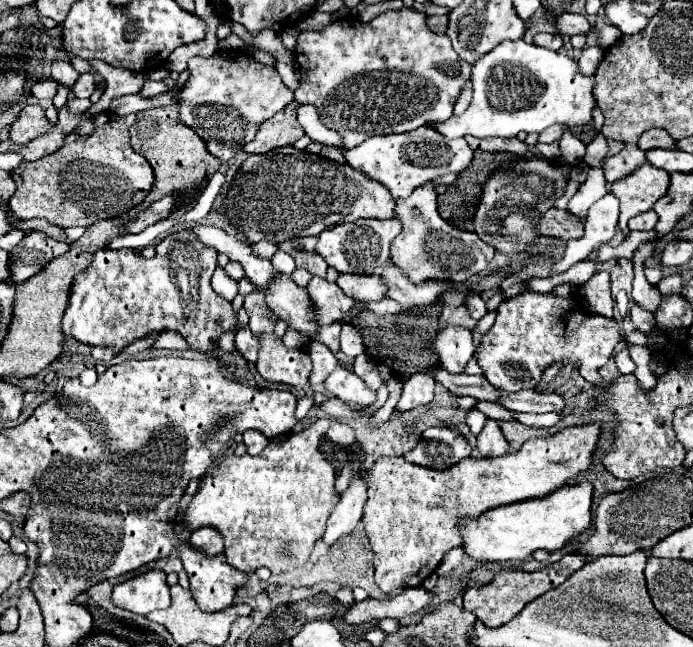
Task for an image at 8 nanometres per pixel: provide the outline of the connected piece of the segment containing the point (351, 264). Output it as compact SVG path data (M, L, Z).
M364 218L350 224L336 224L318 236L316 252L338 272L350 274L374 274L390 258L390 242L400 232L400 220L374 220Z

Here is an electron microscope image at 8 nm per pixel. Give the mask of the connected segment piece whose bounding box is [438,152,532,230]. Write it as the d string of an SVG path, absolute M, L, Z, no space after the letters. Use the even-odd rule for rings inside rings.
M474 152L474 158L472 158L472 164L460 172L458 180L454 184L450 184L446 188L446 192L442 192L438 196L438 212L440 216L460 228L460 230L474 230L474 214L476 214L476 208L480 204L480 194L482 194L482 188L484 188L484 182L488 182L490 178L490 170L494 168L500 168L504 164L512 164L512 162L518 162L518 160L528 160L532 158L532 154L526 154L526 156L514 156L514 154L486 154L486 152Z

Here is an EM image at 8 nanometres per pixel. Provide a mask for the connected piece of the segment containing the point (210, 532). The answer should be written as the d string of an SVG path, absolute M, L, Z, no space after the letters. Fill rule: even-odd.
M202 526L202 528L194 530L188 540L190 540L190 544L192 544L194 548L200 548L200 550L204 550L204 552L210 554L210 556L224 552L224 538L222 538L222 534L220 534L216 528L212 528L212 526Z

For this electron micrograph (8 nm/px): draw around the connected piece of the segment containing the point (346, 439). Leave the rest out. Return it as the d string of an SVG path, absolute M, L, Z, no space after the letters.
M332 420L332 424L330 424L326 436L328 436L332 442L340 444L340 446L350 446L352 442L356 442L354 430L350 428L350 424L340 422L340 420Z

